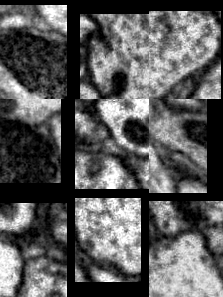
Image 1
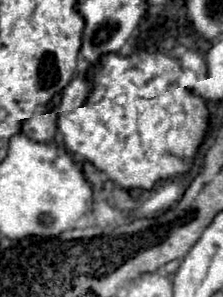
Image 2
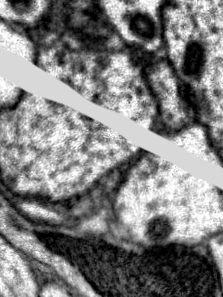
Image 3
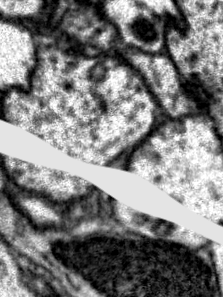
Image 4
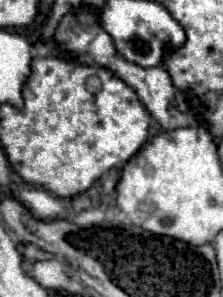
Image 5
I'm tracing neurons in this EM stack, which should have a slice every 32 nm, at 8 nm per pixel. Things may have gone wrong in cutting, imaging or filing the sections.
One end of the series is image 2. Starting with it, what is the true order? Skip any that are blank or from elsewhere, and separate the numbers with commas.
2, 3, 1, 4, 5

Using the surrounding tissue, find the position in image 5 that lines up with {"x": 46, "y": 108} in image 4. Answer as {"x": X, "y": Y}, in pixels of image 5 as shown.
{"x": 41, "y": 120}

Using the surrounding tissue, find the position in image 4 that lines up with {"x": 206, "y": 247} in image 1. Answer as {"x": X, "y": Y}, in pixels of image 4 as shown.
{"x": 212, "y": 133}

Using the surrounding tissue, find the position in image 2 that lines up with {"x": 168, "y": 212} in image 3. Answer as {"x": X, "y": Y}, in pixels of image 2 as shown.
{"x": 37, "y": 205}

